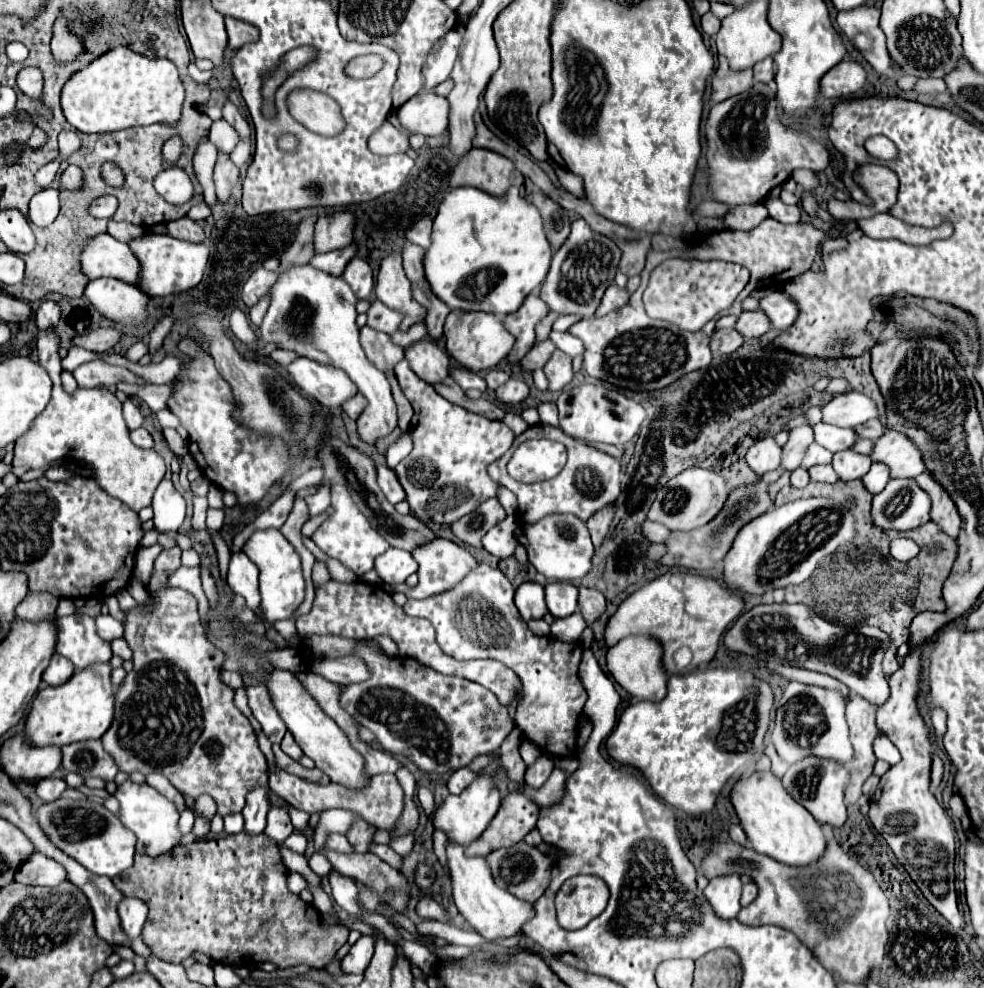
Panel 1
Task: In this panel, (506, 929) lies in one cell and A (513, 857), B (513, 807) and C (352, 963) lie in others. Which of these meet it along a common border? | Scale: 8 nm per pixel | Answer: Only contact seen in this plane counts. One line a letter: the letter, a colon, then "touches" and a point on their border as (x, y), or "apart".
A: touches (501, 886)
B: touches (474, 853)
C: apart

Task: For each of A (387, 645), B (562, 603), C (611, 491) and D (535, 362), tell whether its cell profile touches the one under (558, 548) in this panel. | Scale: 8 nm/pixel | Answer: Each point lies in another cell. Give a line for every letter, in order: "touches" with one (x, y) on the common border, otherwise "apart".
A: apart
B: touches (563, 581)
C: touches (553, 514)
D: apart

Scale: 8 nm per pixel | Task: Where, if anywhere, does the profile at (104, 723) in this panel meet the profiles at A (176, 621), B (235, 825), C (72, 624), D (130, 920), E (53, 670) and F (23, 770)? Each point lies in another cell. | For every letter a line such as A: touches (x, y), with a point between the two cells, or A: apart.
A: touches (113, 714)
B: apart
C: touches (92, 664)
D: apart
E: touches (63, 682)
F: touches (38, 745)

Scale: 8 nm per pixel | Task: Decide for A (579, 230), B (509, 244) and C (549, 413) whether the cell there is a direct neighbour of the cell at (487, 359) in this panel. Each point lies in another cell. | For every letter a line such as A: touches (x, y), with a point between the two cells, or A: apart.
A: apart
B: touches (478, 310)
C: apart

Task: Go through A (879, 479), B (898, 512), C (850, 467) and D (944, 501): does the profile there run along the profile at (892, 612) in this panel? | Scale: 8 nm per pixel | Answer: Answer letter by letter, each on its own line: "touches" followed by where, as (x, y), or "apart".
A: touches (866, 487)
B: touches (891, 528)
C: touches (850, 480)
D: touches (942, 529)

